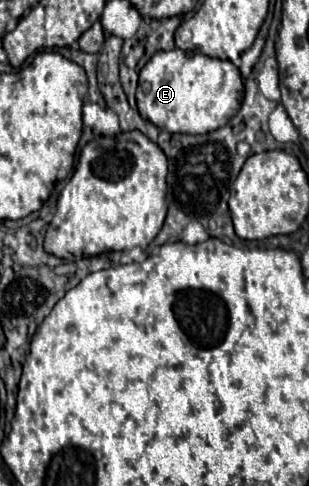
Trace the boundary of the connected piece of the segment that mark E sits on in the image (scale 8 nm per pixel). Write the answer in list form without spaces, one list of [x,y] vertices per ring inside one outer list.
[[[179,48],[169,52],[161,50],[145,64],[145,68],[139,74],[139,88],[137,88],[139,114],[167,132],[205,134],[215,128],[221,128],[237,114],[241,100],[243,100],[243,80],[241,80],[241,72],[233,66],[233,62],[215,60],[199,52],[183,52]]]

